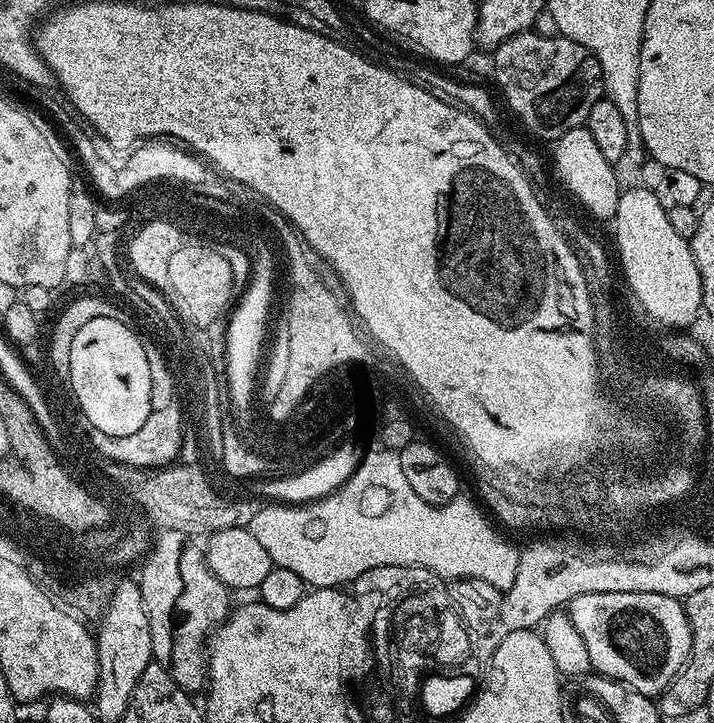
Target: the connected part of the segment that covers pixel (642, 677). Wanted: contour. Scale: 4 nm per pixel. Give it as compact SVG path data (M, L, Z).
M580 590L568 602L568 617L574 630L582 634L582 642L586 642L593 673L609 676L638 690L638 694L656 698L683 672L684 663L692 652L692 635L686 610L675 595Z

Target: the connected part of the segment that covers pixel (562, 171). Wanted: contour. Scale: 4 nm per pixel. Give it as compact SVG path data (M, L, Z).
M586 126L566 130L562 138L554 141L556 153L552 160L556 163L556 172L562 183L568 187L568 192L589 212L600 220L611 221L618 210L618 202L622 191L622 183L616 177L613 161L603 157L602 150L594 143L594 138Z

